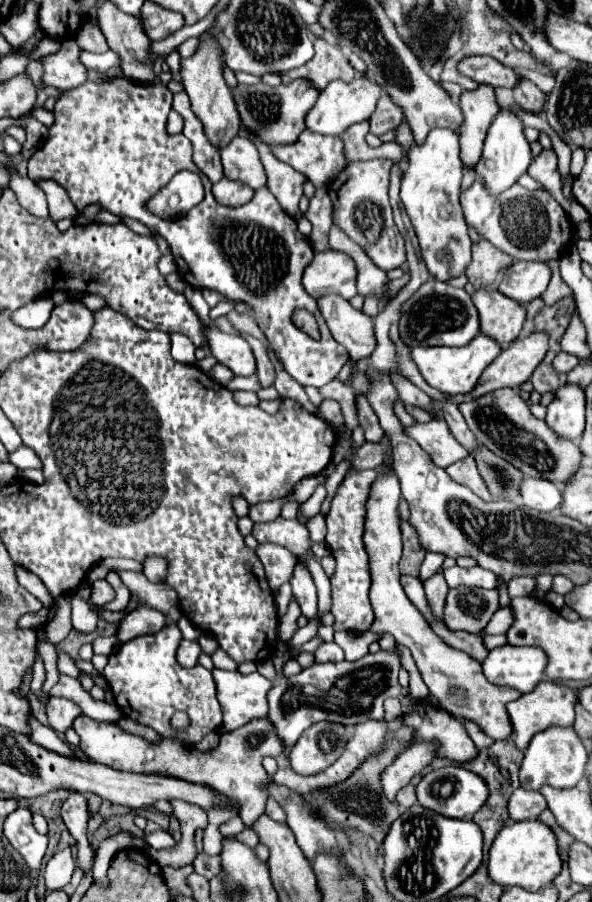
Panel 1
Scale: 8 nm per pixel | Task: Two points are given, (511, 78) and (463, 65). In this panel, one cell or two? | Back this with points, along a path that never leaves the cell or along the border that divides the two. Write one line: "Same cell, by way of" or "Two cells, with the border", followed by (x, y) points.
Same cell, by way of (506, 71), (485, 59), (464, 64)

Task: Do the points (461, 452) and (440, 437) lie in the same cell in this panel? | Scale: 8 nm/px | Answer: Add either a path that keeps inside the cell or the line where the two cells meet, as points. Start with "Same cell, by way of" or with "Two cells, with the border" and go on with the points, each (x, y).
Same cell, by way of (451, 447)

